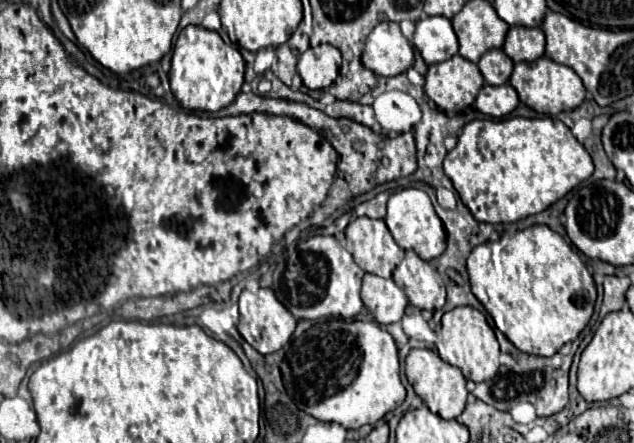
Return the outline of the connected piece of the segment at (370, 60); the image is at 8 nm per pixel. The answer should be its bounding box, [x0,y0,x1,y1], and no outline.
[361,22,413,78]

